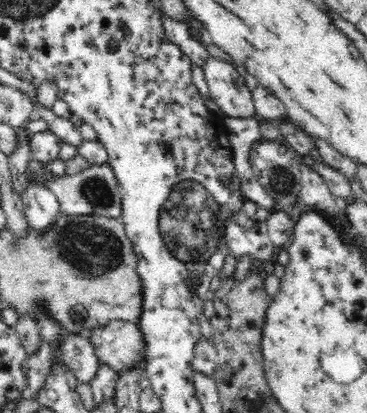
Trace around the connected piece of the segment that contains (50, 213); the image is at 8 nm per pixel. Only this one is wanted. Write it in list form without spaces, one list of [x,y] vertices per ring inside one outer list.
[[[39,181],[30,183],[21,199],[28,227],[35,231],[45,231],[61,214],[55,194]]]

